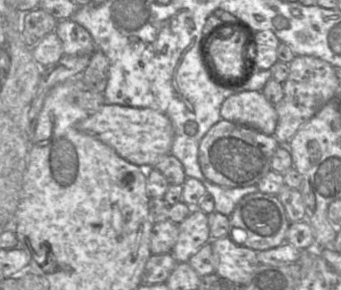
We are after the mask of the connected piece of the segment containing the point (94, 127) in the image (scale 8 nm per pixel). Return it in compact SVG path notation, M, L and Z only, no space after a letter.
M105 103L77 123L77 129L112 147L126 161L147 170L170 154L174 130L167 116L150 108Z

